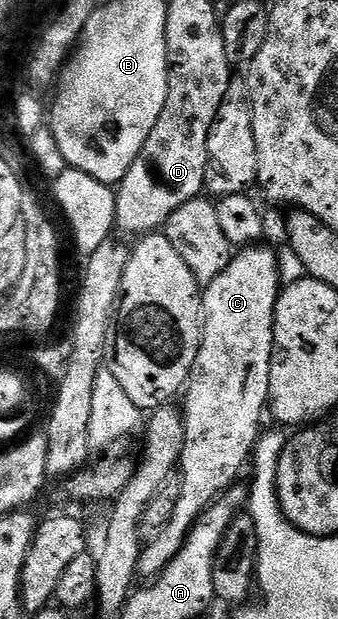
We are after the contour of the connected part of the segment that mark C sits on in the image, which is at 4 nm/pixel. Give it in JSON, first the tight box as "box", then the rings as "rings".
{"box":[138,245,282,577],"rings":[[[249,245],[243,249],[237,250],[233,254],[231,261],[226,265],[226,269],[222,273],[218,273],[218,277],[214,277],[212,283],[207,284],[202,291],[202,330],[200,333],[200,348],[196,354],[196,360],[192,366],[191,373],[188,374],[188,382],[186,390],[183,392],[184,407],[182,406],[182,414],[184,417],[184,448],[180,454],[180,462],[178,464],[178,486],[180,488],[180,496],[178,497],[178,505],[174,505],[174,517],[170,517],[170,521],[164,527],[164,530],[158,534],[151,536],[147,540],[146,546],[141,550],[140,560],[138,561],[138,572],[141,576],[149,575],[155,577],[161,575],[166,569],[166,565],[170,565],[170,561],[174,561],[174,557],[182,549],[184,538],[188,535],[189,529],[198,521],[198,517],[208,506],[219,499],[229,487],[237,482],[236,479],[240,475],[240,470],[244,467],[244,462],[253,458],[256,450],[256,440],[262,434],[262,426],[260,427],[260,418],[266,415],[268,406],[268,389],[270,387],[270,365],[272,364],[272,345],[274,343],[274,313],[276,312],[276,299],[282,290],[282,282],[280,283],[280,267],[276,264],[276,255],[270,248],[265,245]]]}

